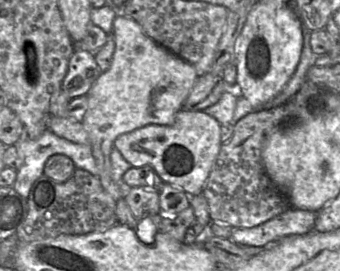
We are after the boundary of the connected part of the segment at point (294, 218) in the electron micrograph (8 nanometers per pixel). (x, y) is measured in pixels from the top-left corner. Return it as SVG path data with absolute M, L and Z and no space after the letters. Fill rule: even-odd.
M289 208L274 218L252 228L234 228L233 242L242 246L262 247L290 236L314 230L317 212Z

